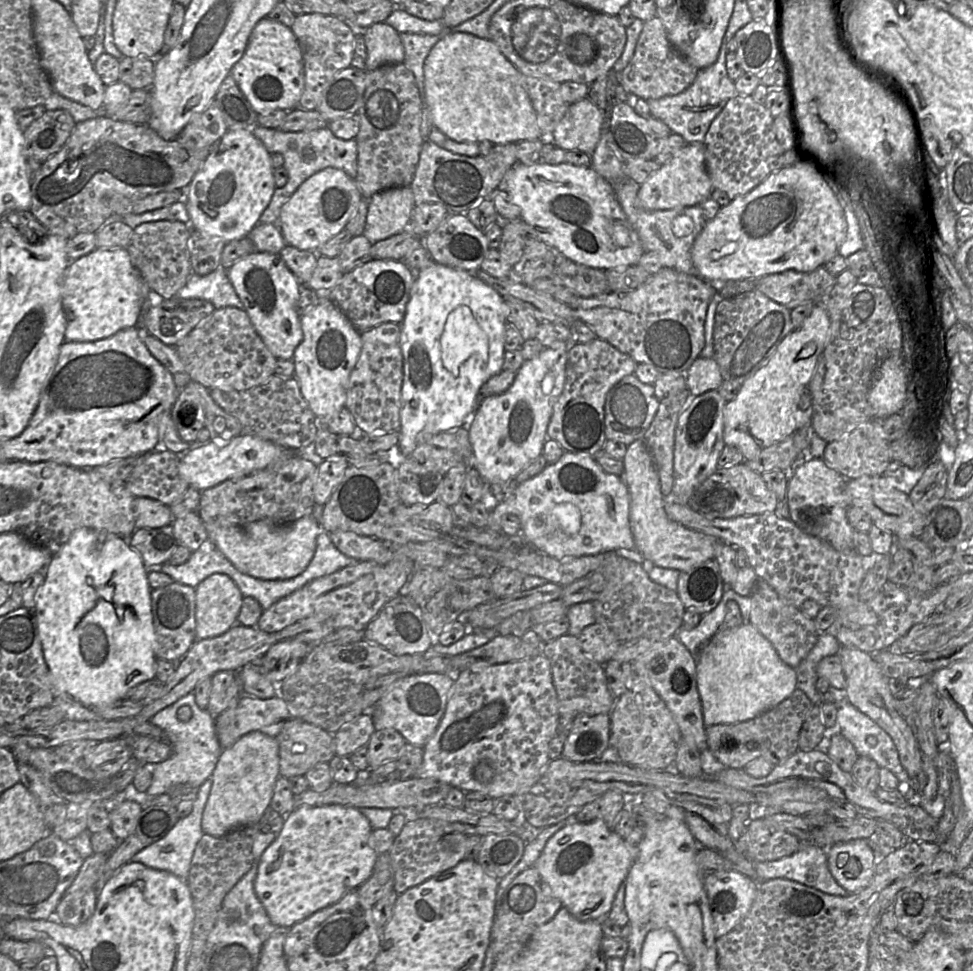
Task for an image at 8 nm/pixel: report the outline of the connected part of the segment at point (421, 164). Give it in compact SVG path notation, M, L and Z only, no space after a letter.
M426 139L423 142L419 161L411 184L409 185L414 196L414 205L422 203L437 203L444 206L452 213L466 213L480 201L491 196L493 191L502 185L507 171L517 163L517 143L493 145L490 152L483 156L469 157L452 153Z

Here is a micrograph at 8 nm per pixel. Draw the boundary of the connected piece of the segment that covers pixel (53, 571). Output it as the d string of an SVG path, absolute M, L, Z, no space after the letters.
M82 527L75 530L62 548L52 556L44 571L44 583L35 593L35 616L44 659L51 676L51 684L58 691L65 692L88 709L97 710L97 708L104 708L117 700L124 699L131 688L155 678L155 629L151 610L151 587L147 579L149 569L155 568L146 568L144 566L140 554L129 545L128 539L108 533L106 530L97 531L92 528Z

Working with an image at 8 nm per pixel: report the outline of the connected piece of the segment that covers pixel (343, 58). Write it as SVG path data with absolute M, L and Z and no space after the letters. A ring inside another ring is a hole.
M320 13L296 15L291 30L299 43L304 65L304 89L297 108L316 110L327 83L340 70L351 66L358 30L336 16Z

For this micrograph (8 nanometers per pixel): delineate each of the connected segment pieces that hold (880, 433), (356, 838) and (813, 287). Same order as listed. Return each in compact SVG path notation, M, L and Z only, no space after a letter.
M872 419L864 422L841 439L827 443L823 459L847 480L862 476L882 476L892 461L882 421Z
M301 806L289 814L277 838L263 852L254 883L258 899L278 930L287 930L339 901L369 878L378 856L370 845L372 830L360 809L351 806Z
M824 266L811 272L786 270L781 273L769 274L755 280L755 289L789 310L793 310L806 301L817 301L820 299L824 293L836 284L836 278L837 276L830 274Z

